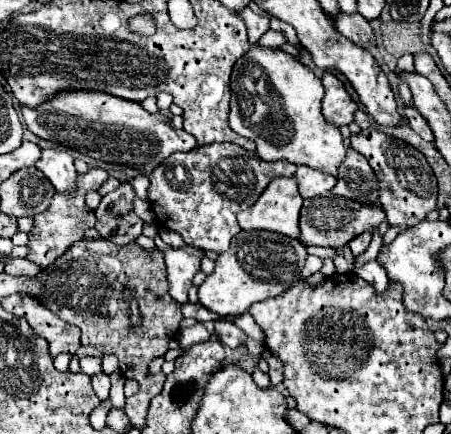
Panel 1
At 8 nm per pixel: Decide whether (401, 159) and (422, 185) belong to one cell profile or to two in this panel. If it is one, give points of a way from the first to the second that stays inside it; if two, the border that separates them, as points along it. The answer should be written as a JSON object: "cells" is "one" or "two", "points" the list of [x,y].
{"cells":"one","points":[[408,175]]}

